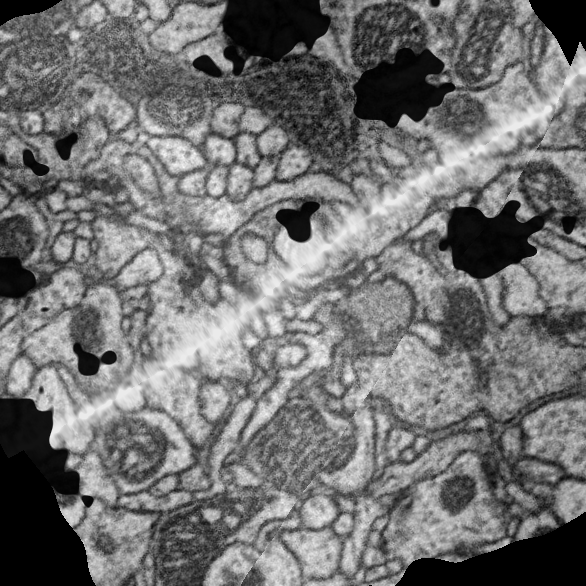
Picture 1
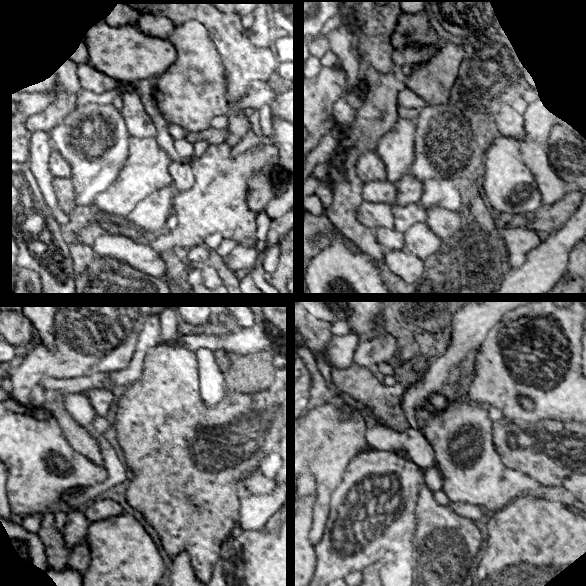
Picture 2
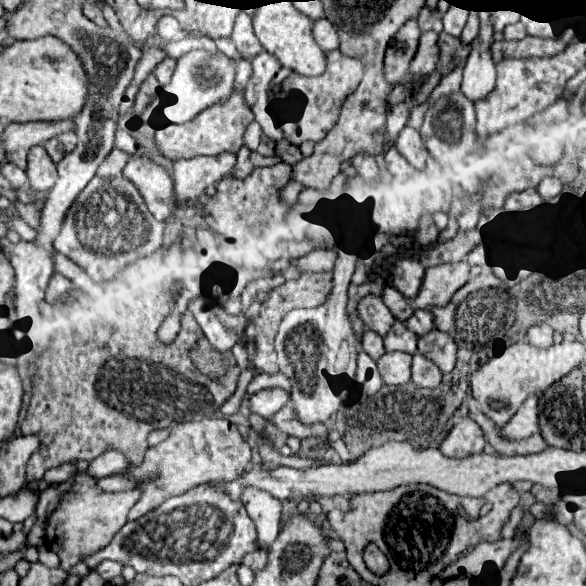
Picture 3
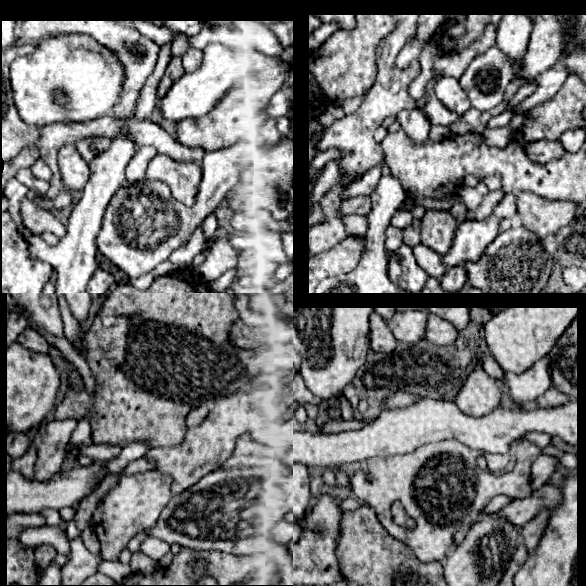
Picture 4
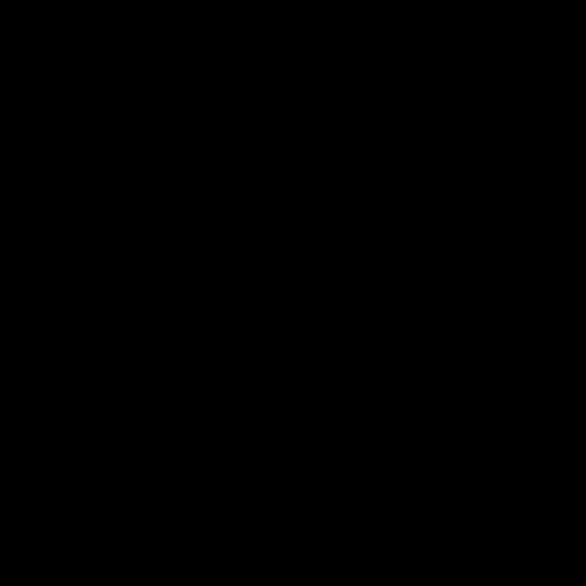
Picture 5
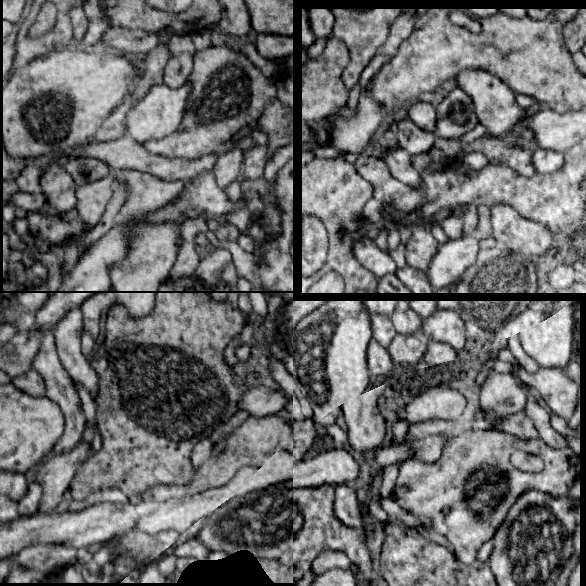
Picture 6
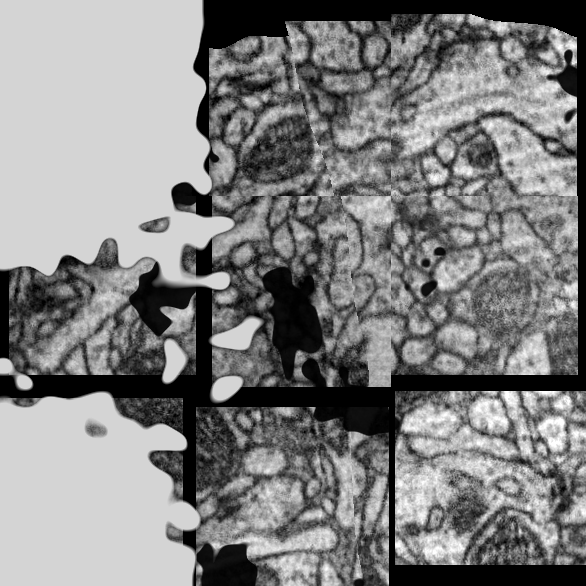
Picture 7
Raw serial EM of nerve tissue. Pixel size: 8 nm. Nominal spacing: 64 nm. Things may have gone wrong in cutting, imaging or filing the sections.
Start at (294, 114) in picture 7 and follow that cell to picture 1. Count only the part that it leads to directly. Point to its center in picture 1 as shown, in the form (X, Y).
(177, 394)

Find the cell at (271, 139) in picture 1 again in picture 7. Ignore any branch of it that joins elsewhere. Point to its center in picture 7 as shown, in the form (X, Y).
(417, 352)

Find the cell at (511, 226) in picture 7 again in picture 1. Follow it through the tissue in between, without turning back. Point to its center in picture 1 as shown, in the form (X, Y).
(97, 97)

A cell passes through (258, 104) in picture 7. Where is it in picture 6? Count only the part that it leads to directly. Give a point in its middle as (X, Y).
(178, 44)

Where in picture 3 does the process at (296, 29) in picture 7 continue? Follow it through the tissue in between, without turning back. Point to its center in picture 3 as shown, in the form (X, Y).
(243, 35)

